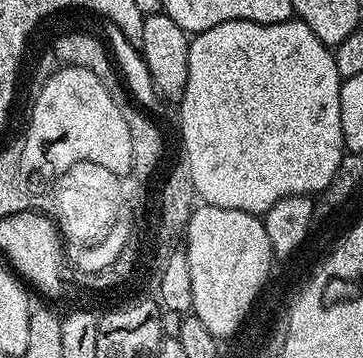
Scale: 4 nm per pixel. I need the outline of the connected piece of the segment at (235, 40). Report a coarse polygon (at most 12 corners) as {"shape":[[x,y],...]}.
{"shape":[[297,19],[191,40],[184,161],[265,215],[344,156],[333,52]]}

